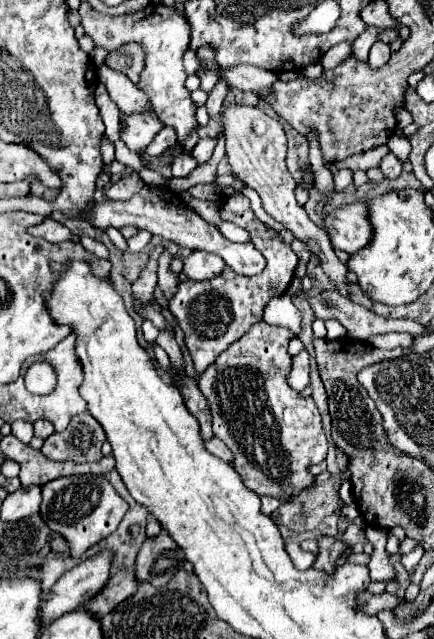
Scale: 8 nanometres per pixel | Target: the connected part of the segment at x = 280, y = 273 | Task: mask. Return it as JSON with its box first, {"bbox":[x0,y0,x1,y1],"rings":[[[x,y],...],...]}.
{"bbox":[168,194,298,374],"rings":[[[236,194],[224,202],[222,220],[234,222],[250,232],[252,244],[266,258],[266,268],[258,276],[244,278],[244,276],[234,274],[226,266],[222,276],[218,276],[214,280],[180,282],[176,296],[168,302],[168,308],[176,316],[178,326],[184,332],[184,342],[190,352],[196,374],[202,374],[216,360],[216,356],[222,350],[226,350],[234,340],[244,336],[250,330],[250,326],[254,326],[256,322],[262,320],[266,302],[274,296],[284,294],[284,290],[288,288],[288,284],[294,276],[294,268],[298,264],[298,256],[292,252],[292,248],[286,246],[272,228],[268,228],[254,216],[248,198],[244,198],[242,194]]]}

